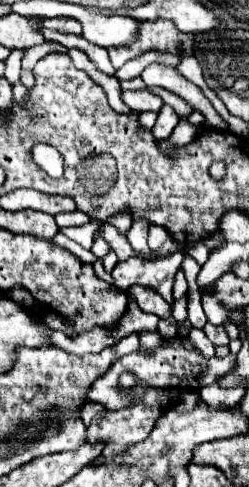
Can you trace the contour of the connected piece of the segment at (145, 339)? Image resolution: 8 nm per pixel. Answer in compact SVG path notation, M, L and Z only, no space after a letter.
M157 330L153 332L141 331L139 332L139 338L140 350L150 353L156 349L162 336Z

